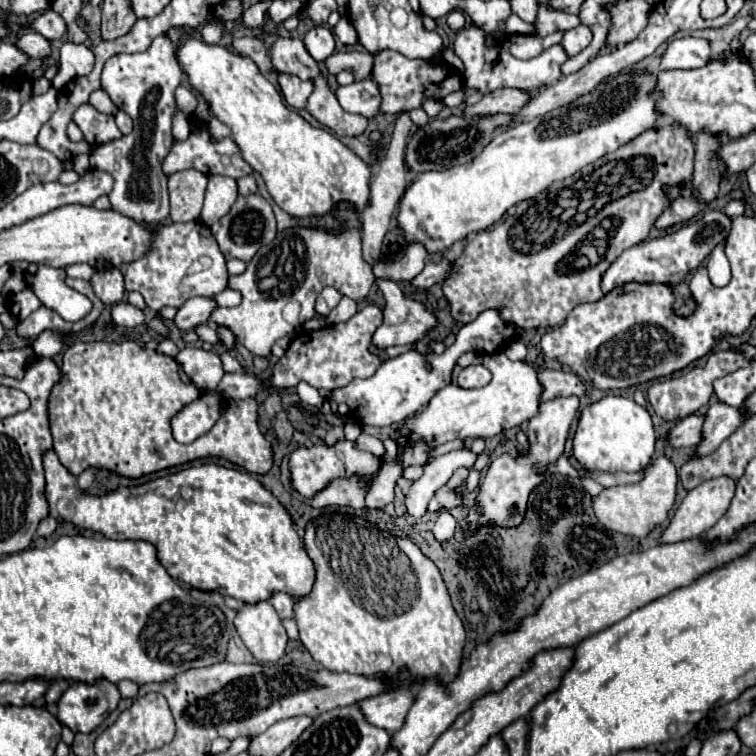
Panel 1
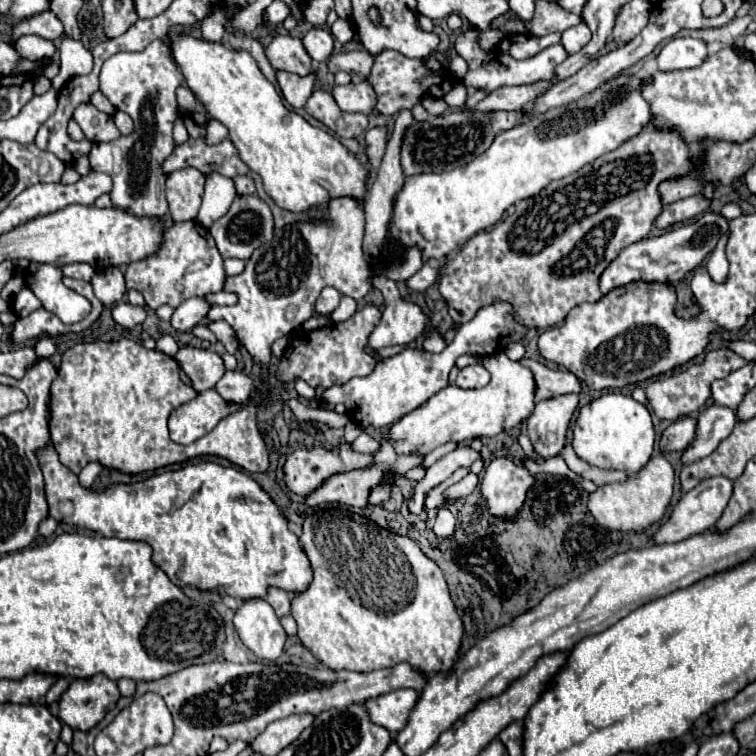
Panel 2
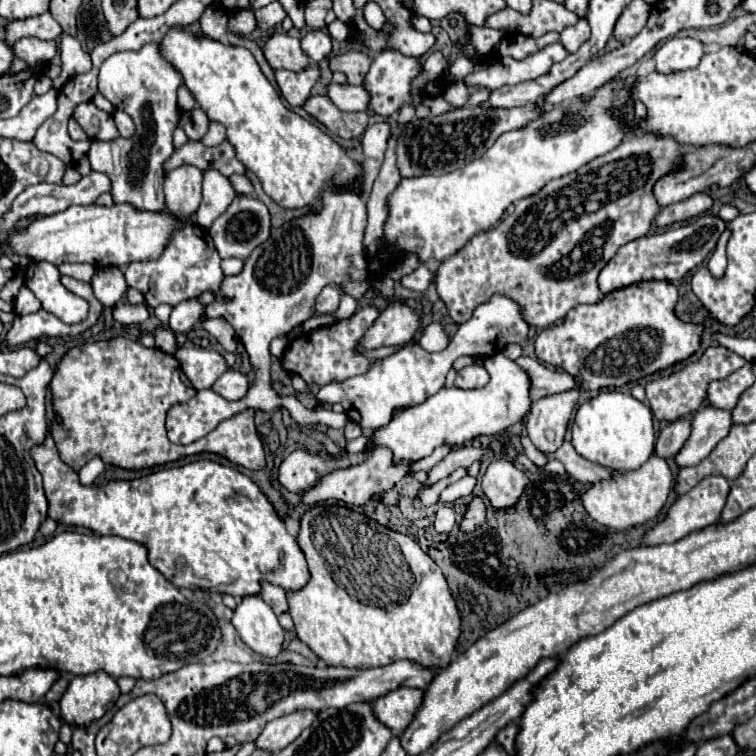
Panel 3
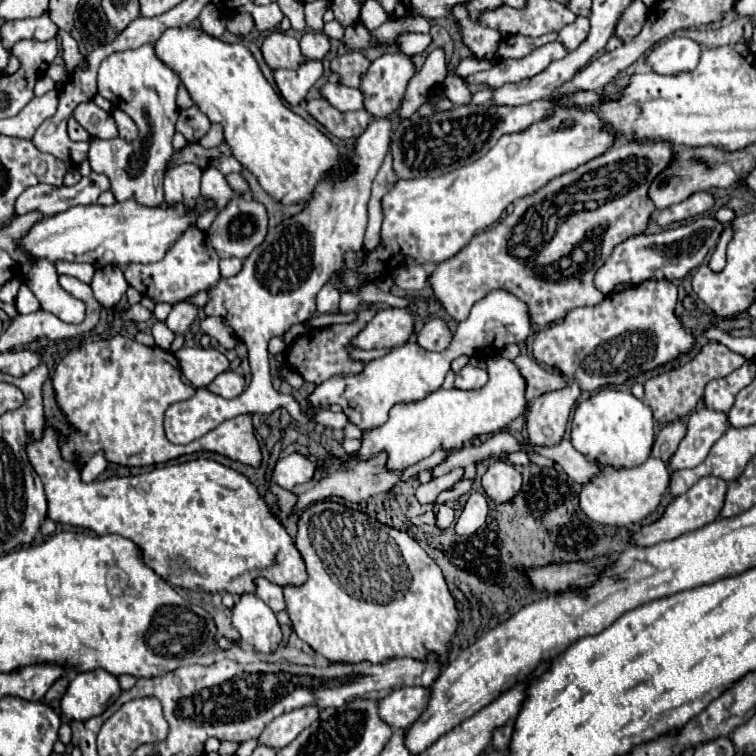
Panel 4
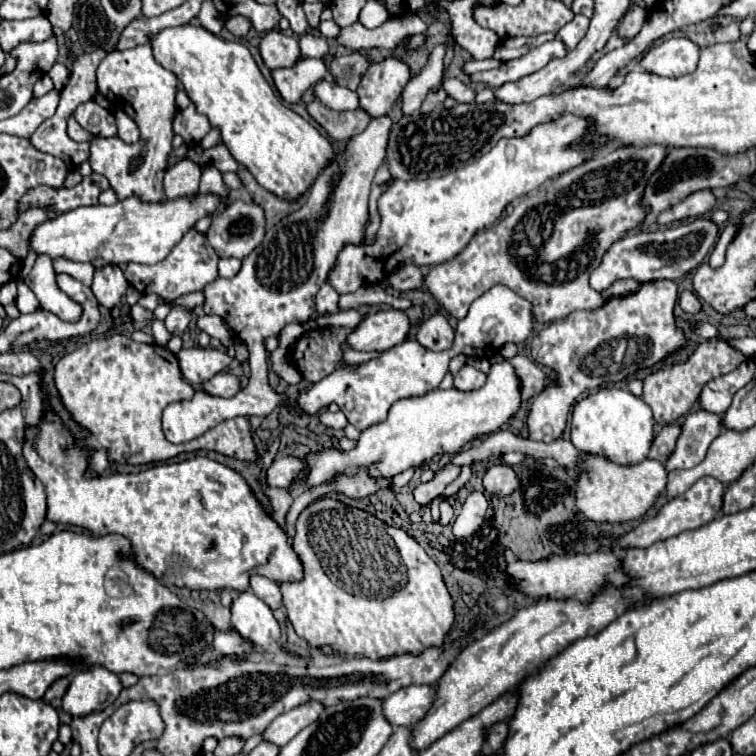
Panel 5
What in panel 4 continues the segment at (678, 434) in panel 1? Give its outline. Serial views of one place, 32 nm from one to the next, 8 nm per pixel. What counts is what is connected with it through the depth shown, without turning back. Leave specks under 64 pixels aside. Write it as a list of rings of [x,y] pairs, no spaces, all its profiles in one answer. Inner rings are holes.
[[[672,422],[666,424],[660,434],[654,440],[652,446],[652,458],[660,458],[662,462],[668,462],[668,458],[676,452],[676,446],[680,444],[680,438],[684,438],[684,422]]]

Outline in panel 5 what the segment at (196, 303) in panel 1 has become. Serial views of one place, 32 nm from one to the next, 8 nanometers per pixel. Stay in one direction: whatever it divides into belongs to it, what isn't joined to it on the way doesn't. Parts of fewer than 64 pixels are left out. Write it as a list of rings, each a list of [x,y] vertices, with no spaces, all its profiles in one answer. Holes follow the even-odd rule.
[[[174,306],[164,320],[164,326],[170,334],[184,334],[184,330],[188,328],[188,322],[190,322],[190,310]]]

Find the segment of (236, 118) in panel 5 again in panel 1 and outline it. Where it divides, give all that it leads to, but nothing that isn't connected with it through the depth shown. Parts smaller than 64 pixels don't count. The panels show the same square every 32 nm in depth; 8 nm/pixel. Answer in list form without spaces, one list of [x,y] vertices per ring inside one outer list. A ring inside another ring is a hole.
[[[186,38],[176,46],[176,58],[190,86],[198,90],[200,96],[208,102],[212,116],[216,116],[230,128],[230,138],[238,144],[242,158],[252,166],[254,172],[258,172],[264,178],[268,194],[282,210],[286,210],[292,216],[304,218],[312,214],[328,214],[332,212],[336,202],[352,202],[356,210],[364,210],[364,206],[368,206],[372,178],[368,164],[350,148],[346,148],[336,136],[322,128],[310,126],[300,114],[286,108],[278,90],[260,74],[258,66],[250,56],[236,54],[218,44],[206,44],[204,40]]]

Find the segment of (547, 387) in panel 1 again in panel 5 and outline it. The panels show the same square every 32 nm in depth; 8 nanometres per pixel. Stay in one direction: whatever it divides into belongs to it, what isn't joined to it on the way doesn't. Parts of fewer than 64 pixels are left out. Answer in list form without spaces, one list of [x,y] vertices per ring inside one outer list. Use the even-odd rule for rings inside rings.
[[[514,356],[514,358],[508,358],[508,362],[514,366],[514,372],[520,380],[520,396],[522,400],[528,400],[532,398],[534,394],[542,392],[552,380],[538,368],[536,362],[532,362],[532,358],[528,356]]]

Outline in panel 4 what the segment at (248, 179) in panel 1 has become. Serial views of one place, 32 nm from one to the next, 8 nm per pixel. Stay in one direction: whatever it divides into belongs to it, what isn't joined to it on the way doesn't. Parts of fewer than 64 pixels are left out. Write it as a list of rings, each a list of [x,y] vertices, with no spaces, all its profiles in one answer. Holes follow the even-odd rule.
[[[228,174],[228,176],[226,176],[226,182],[228,182],[228,186],[230,186],[234,192],[246,192],[246,190],[248,190],[248,184],[246,184],[246,180],[244,180],[240,174]]]

